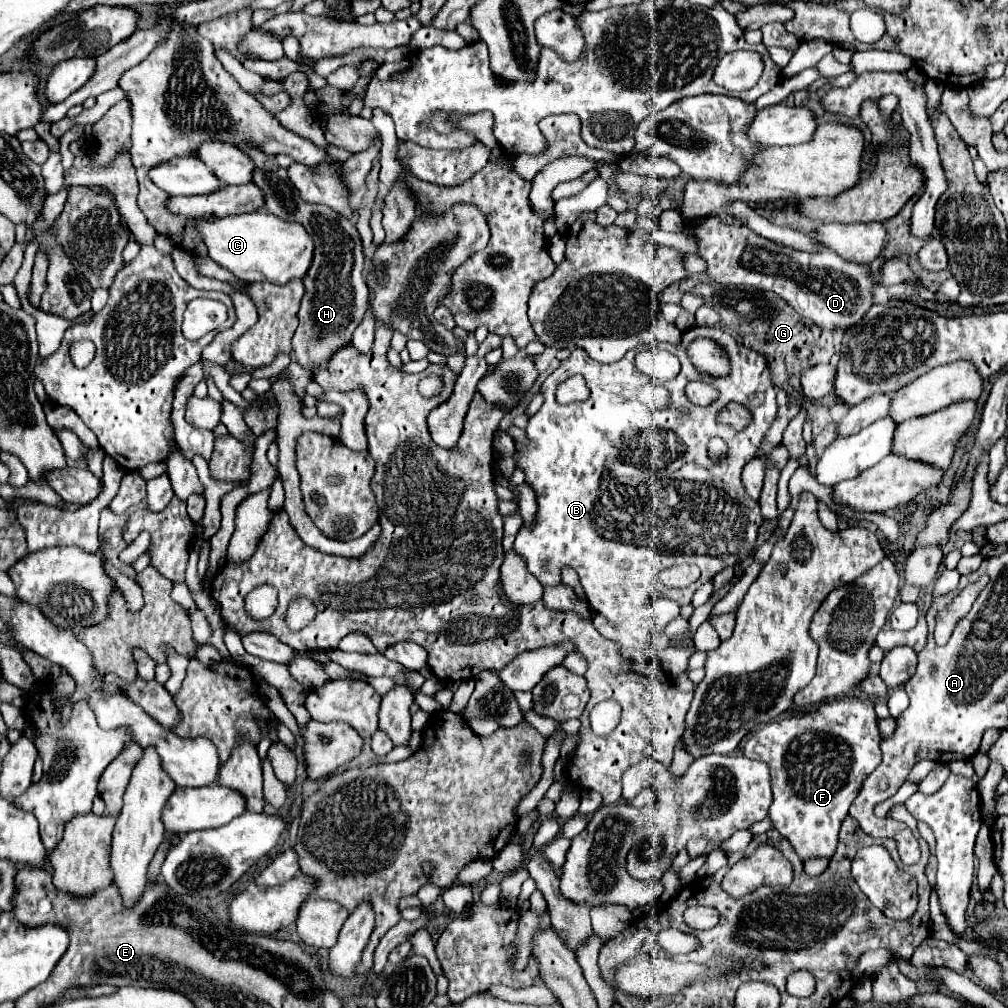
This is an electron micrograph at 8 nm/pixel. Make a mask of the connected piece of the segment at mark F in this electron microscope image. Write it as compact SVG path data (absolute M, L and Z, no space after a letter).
M845 695L827 701L801 717L789 717L775 723L767 723L747 739L743 755L769 765L773 803L769 805L767 817L771 819L773 827L781 833L781 837L791 843L801 861L833 857L837 847L837 835L841 823L849 813L851 803L855 801L863 781L881 763L879 741L881 735L877 729L873 701L869 697L859 697L859 695Z

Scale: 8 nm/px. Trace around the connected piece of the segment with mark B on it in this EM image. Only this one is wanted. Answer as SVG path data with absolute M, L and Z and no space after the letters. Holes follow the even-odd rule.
M693 327L685 331L681 343L671 347L671 351L681 361L681 373L673 381L669 381L669 385L665 385L671 391L673 405L663 411L637 411L637 395L641 387L649 383L649 377L641 375L635 369L635 351L629 351L617 363L603 365L593 361L585 349L573 349L569 359L565 359L543 381L541 393L545 395L545 403L529 419L529 425L525 429L527 441L517 441L515 465L525 473L525 483L529 483L537 495L537 513L533 523L519 529L515 537L515 553L519 553L519 557L525 561L527 571L535 575L545 587L561 585L561 569L573 567L579 575L583 589L587 591L591 609L607 617L607 621L615 627L623 623L623 609L627 619L633 609L643 605L645 597L649 597L661 587L657 583L657 575L671 565L695 563L701 567L701 577L691 587L675 591L675 601L679 605L691 603L691 595L695 593L695 589L699 589L705 581L713 579L715 573L729 565L737 565L739 561L745 561L749 557L757 539L759 525L763 523L759 505L745 493L741 485L741 465L755 457L777 413L775 389L765 357L755 353L753 349L739 345L731 335L715 327ZM685 335L711 335L711 339L727 351L731 363L729 373L717 379L697 371L685 351ZM575 373L581 373L585 377L591 395L583 403L559 405L555 401L555 389ZM697 379L715 383L715 387L719 389L721 397L711 407L701 409L687 401L685 385ZM727 403L739 403L751 413L751 423L747 429L737 433L731 425L717 423L717 413ZM711 437L721 437L727 443L727 459L721 463L713 463L709 459L707 443ZM687 463L695 465L695 477L689 477L693 473L687 471L683 477L683 467Z

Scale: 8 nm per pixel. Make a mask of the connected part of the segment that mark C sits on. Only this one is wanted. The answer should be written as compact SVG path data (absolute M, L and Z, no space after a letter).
M267 211L197 221L195 229L207 247L209 259L225 267L245 283L269 281L285 285L291 277L301 279L311 265L313 245L309 233L301 225L283 221Z

